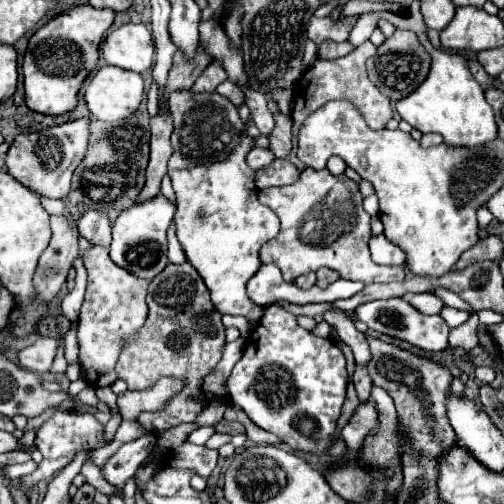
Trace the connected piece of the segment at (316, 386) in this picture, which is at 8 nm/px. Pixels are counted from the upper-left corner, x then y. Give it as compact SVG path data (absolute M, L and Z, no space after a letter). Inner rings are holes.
M275 304L267 306L263 318L249 334L245 352L227 380L229 400L237 404L259 428L275 434L289 448L315 456L327 456L329 448L333 446L333 434L337 430L337 420L341 416L345 388L347 388L347 370L343 352L329 338L319 338L313 332L301 328L293 314ZM303 418L311 418L313 428L299 428L297 420Z

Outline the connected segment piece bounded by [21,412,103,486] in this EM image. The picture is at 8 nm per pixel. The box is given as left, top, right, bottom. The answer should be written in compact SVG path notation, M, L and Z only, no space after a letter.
M55 412L55 416L53 416L51 420L47 420L47 422L39 428L37 438L35 438L35 444L37 444L39 452L43 454L43 462L39 464L39 468L37 468L33 474L21 478L21 482L23 482L25 486L31 486L31 484L37 484L39 480L51 478L57 470L65 468L65 466L73 460L73 456L75 456L77 450L81 450L81 448L93 450L93 448L103 446L103 426L101 426L101 424L97 422L97 418L91 416L91 414L75 416L75 414L69 414L69 412Z

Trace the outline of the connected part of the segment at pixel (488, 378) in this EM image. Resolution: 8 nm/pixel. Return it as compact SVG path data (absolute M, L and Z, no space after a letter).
M486 366L475 368L475 378L483 384L491 384L496 378L494 369Z

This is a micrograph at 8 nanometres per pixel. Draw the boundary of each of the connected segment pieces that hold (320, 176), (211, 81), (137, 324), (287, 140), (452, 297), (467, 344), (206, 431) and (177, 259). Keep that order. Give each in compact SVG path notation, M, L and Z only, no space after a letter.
M305 168L291 186L259 190L259 202L269 206L281 220L281 232L261 248L259 258L261 264L277 264L285 282L293 282L319 268L331 268L339 272L341 278L359 280L363 284L405 280L403 266L379 266L371 260L367 246L371 216L363 210L363 196L353 180L333 176L327 168Z
M213 60L213 62L201 72L201 76L195 80L191 92L193 92L193 94L203 94L203 92L211 94L211 92L215 92L215 88L217 88L223 80L227 80L227 74L225 74L221 62Z
M95 246L81 254L87 268L87 292L79 314L77 340L79 340L79 362L85 380L93 388L107 388L117 380L115 364L121 352L121 338L135 334L147 318L145 294L149 282L129 274L109 258L109 250Z
M281 112L275 114L275 130L269 140L269 148L273 150L275 158L287 158L291 152L291 116Z
M438 288L435 290L435 292L443 293L444 297L447 295L447 305L448 306L451 306L451 307L454 307L460 310L464 310L467 312L472 311L470 306L464 300L462 300L459 296L449 292L448 290L444 288Z
M471 314L469 322L450 330L449 346L461 348L461 350L467 350L467 352L473 350L475 348L475 332L477 332L477 316Z
M209 426L209 428L197 428L197 430L193 430L191 434L189 434L189 442L193 442L193 444L197 444L197 446L205 446L205 442L211 438L215 434L215 430L213 430L213 426Z
M171 228L171 230L168 230L167 239L167 258L169 262L174 264L182 264L183 262L185 262L185 254L183 254L183 250L181 250L181 246L179 246L179 242L177 242L177 238L175 238L175 232L173 232L173 228Z

